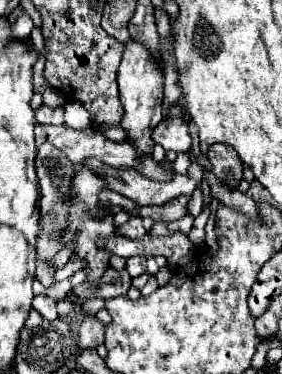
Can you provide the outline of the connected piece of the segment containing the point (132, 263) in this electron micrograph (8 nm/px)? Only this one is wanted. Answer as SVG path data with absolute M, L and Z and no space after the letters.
M130 257L126 261L126 271L130 273L130 277L138 277L146 271L146 259L140 259L140 257Z

